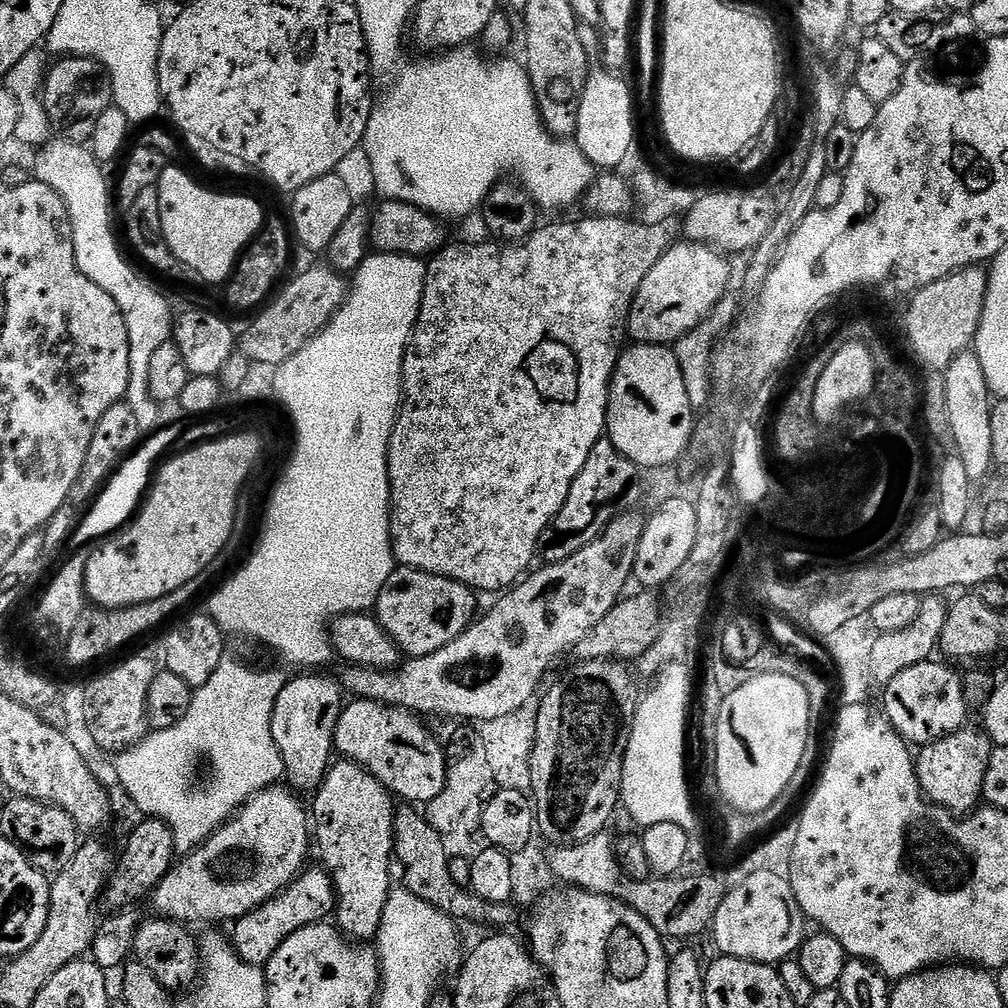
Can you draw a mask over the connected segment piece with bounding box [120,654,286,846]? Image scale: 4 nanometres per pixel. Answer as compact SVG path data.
M230 654L225 655L210 680L193 691L190 710L186 710L179 722L169 728L149 731L140 743L123 753L120 784L125 794L145 812L145 817L155 817L168 824L177 845L203 845L253 796L285 779L284 759L272 733L274 706L284 686L252 686L252 680L242 680L242 670L244 664L234 666L234 663L230 664Z

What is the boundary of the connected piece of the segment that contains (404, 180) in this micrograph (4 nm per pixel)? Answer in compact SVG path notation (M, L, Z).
M476 56L406 65L392 92L375 101L362 145L382 198L412 204L442 220L464 218L487 203L489 193L504 176L515 175L529 199L537 200L544 208L568 208L579 200L581 203L594 183L593 164L575 142L554 136L544 127L536 95L527 67L516 68L512 60L489 68Z

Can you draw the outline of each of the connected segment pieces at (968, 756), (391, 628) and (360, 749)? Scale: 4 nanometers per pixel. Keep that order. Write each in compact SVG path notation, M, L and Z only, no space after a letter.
M968 726L954 735L923 745L916 756L918 778L925 796L953 814L971 813L984 795L984 779L996 746L985 729L977 728Z
M400 566L392 571L386 586L382 586L374 615L405 657L429 656L442 650L442 646L450 646L454 638L468 629L477 615L476 599L477 593L464 584Z
M363 698L349 699L340 711L338 726L336 727L335 751L345 760L365 768L370 775L378 778L382 786L392 793L393 797L401 801L409 800L409 805L427 806L448 783L448 763L446 748L436 741L436 736L427 728L425 721L417 713L407 712L404 708L393 708L379 700L366 700Z

